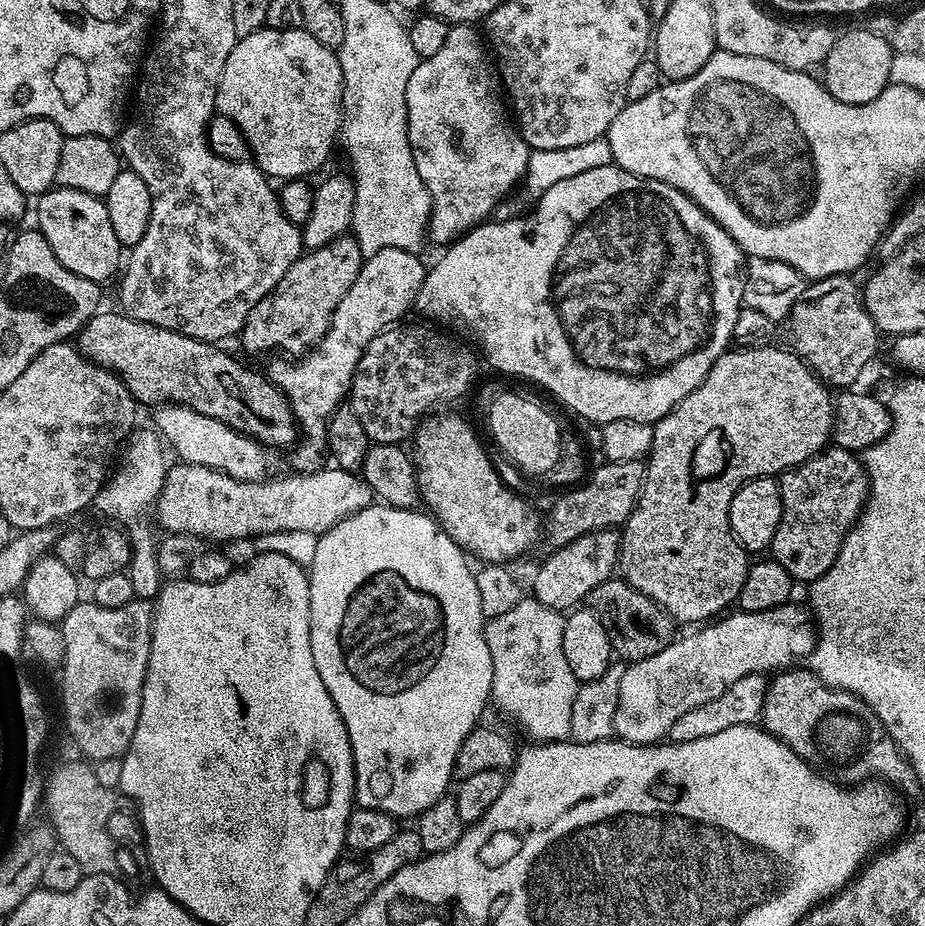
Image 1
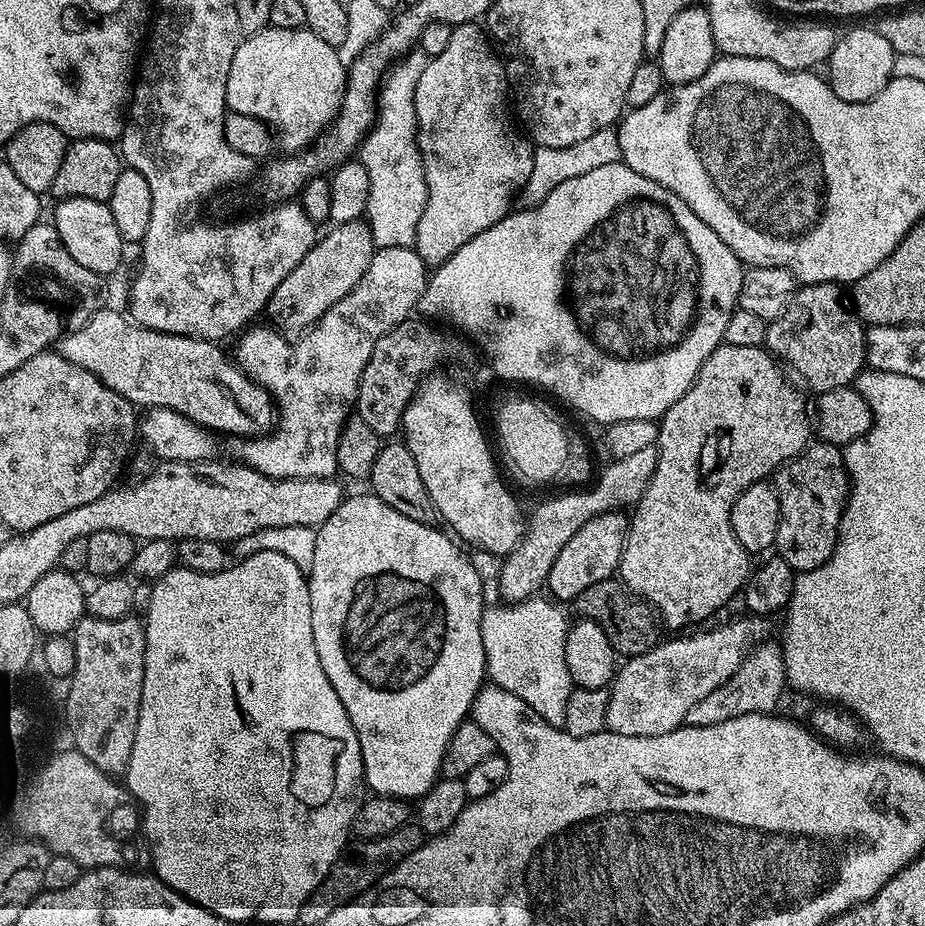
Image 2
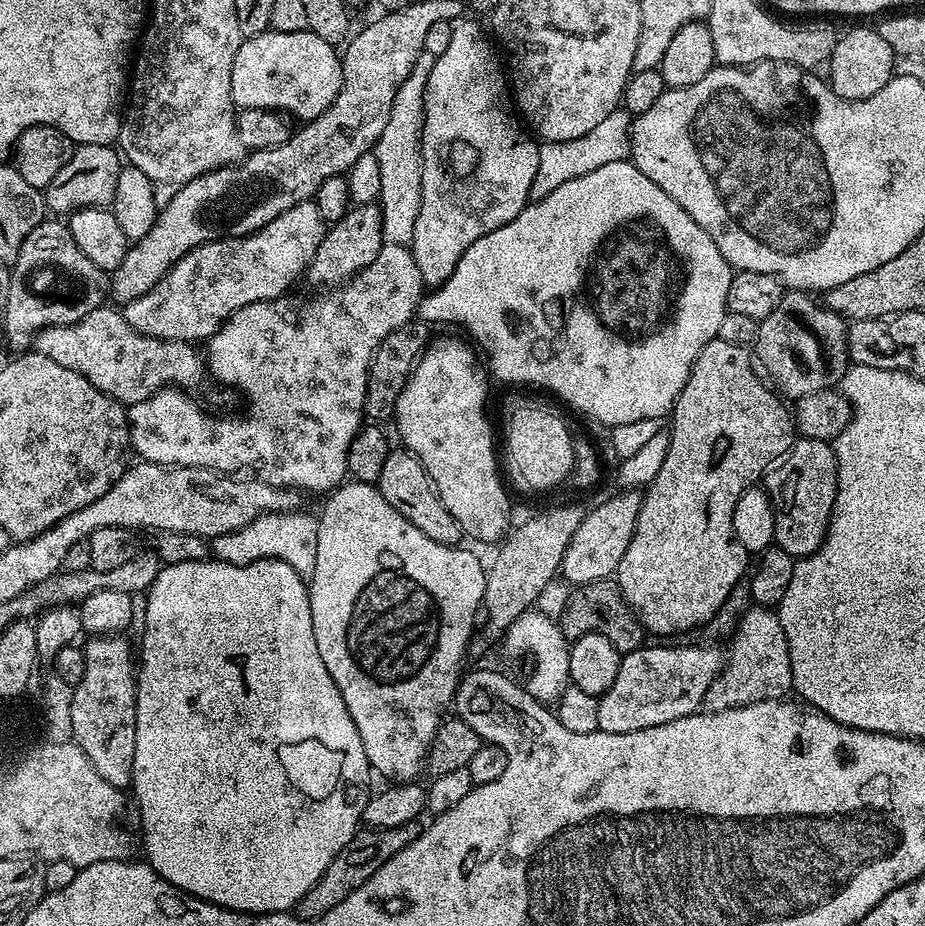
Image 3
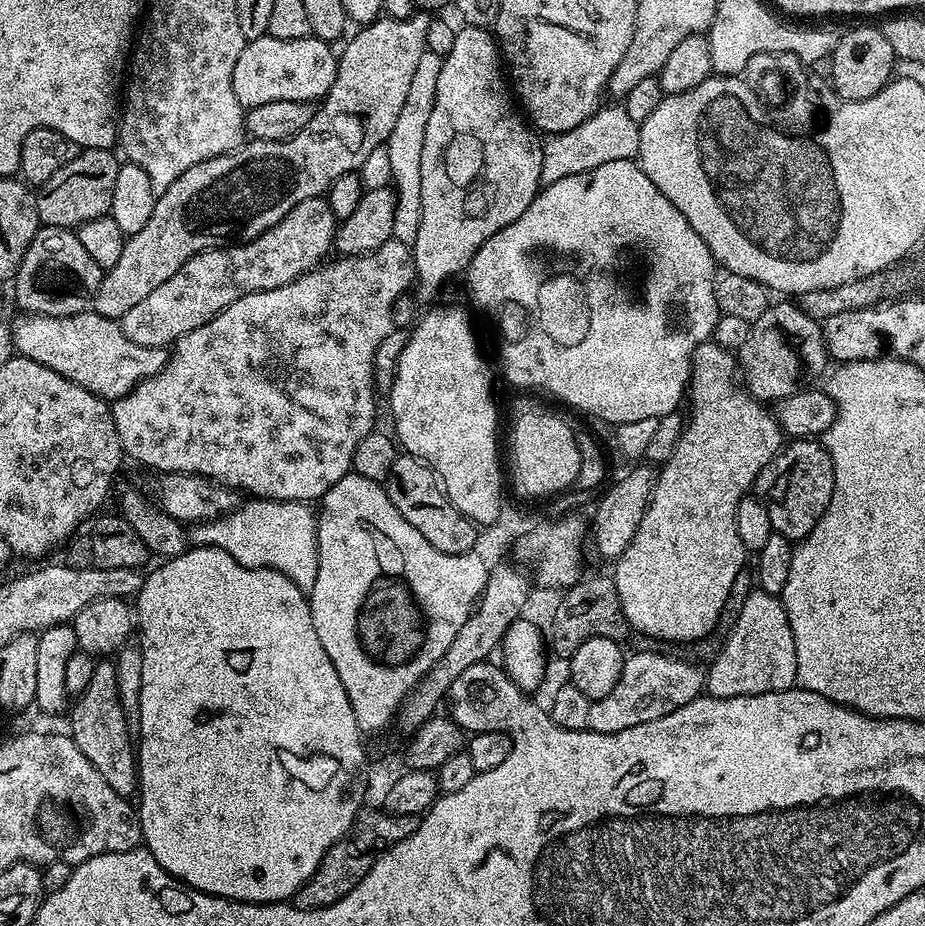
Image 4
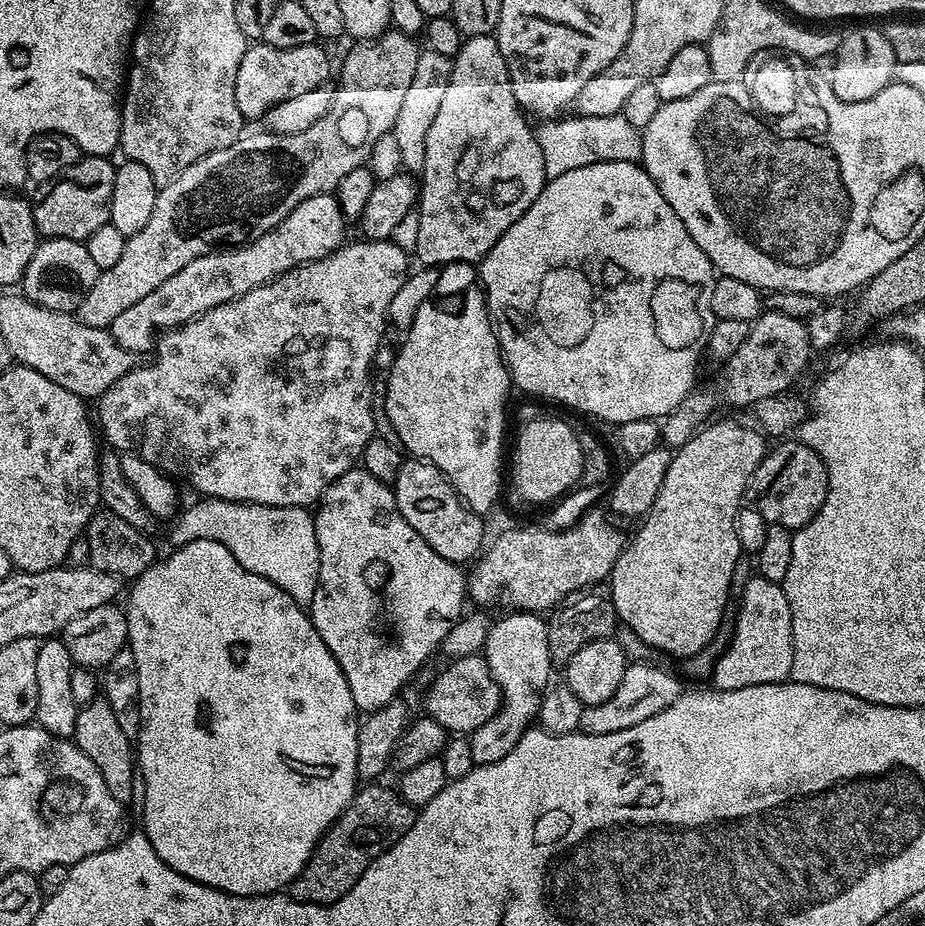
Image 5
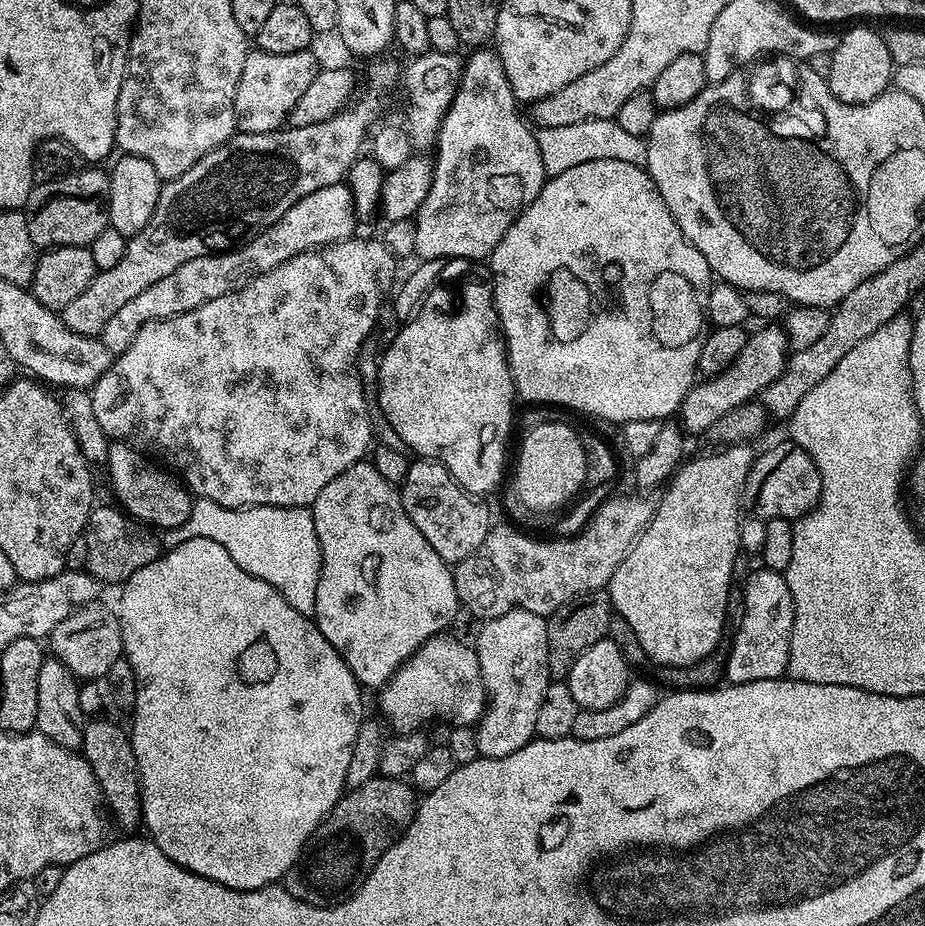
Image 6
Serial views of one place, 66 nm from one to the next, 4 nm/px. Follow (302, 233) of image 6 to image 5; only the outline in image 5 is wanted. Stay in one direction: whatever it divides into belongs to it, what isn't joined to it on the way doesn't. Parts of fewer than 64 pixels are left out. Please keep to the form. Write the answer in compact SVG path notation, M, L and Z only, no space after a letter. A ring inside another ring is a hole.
M335 195L306 198L298 202L298 206L294 206L294 210L290 210L290 214L286 214L278 226L258 239L239 248L225 248L202 258L194 258L194 262L178 270L174 278L166 278L166 282L162 282L154 294L146 294L142 302L134 302L130 310L114 318L110 329L114 342L118 342L122 350L133 354L151 353L159 333L190 322L194 317L206 314L206 310L222 306L258 286L269 284L297 264L309 264L318 258L326 258L345 243L344 227L346 221Z

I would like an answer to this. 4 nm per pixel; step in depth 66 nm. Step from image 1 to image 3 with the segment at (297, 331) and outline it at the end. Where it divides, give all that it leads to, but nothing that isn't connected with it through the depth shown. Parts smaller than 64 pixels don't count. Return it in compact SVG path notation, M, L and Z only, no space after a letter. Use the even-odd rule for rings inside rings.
M379 203L358 204L349 207L348 213L325 231L314 258L308 264L306 280L312 284L339 286L345 280L351 280L366 266L370 266L374 262L374 258L378 258L378 254L384 249L386 243L382 234L383 221Z

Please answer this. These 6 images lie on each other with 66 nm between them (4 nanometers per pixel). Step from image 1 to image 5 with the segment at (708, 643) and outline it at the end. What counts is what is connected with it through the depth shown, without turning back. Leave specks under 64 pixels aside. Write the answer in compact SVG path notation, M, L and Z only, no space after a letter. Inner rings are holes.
M643 662L629 663L628 668L622 674L622 682L618 690L606 698L601 704L587 705L582 714L582 722L579 731L586 734L610 734L618 730L626 730L626 726L638 726L638 722L646 722L646 718L654 718L654 714L662 714L666 706L674 706L682 695L681 677L675 671L660 668L656 664Z

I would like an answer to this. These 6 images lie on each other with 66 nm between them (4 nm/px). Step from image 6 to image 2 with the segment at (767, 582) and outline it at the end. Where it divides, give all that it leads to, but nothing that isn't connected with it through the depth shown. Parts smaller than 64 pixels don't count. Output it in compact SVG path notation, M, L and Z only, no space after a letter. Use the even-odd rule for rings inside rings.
M760 642L751 649L749 655L741 660L738 670L718 690L706 694L702 702L690 709L686 714L684 724L694 726L714 726L718 722L726 722L730 718L738 718L742 714L754 714L755 712L771 713L772 708L780 700L780 695L786 689L786 677L784 674L784 653L781 645Z

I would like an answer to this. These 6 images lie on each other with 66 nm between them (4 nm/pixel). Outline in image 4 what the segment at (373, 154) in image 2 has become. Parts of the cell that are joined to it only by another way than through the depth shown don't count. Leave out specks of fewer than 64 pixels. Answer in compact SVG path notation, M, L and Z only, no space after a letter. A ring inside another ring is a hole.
M429 51L422 54L417 73L414 74L413 81L410 83L405 105L402 106L393 132L390 133L386 141L386 147L390 154L392 184L396 193L392 239L400 240L409 246L416 240L418 226L422 218L422 146L426 138L426 122L430 118L430 110L434 106L434 98L438 90L438 74L443 65L444 61L438 54Z

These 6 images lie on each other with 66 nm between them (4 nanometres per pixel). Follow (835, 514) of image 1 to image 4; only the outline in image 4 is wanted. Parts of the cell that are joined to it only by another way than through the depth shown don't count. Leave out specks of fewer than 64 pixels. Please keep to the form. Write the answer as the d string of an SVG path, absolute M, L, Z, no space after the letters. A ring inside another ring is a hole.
M796 438L785 443L776 457L754 481L755 495L770 514L770 526L777 536L799 542L814 530L822 518L834 490L834 466L828 449L816 438Z

